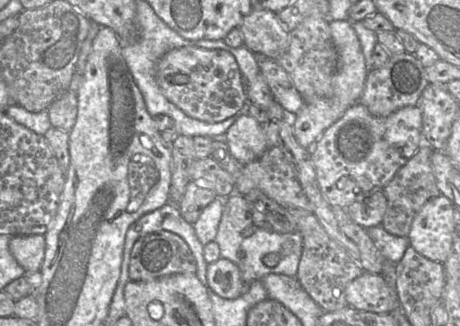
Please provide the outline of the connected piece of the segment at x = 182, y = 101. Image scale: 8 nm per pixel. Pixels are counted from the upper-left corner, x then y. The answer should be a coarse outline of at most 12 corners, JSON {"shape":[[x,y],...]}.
{"shape":[[172,49],[162,93],[208,123],[247,101],[237,61],[222,49]]}

